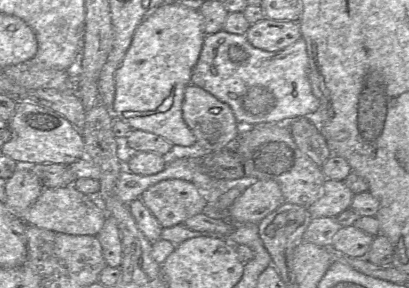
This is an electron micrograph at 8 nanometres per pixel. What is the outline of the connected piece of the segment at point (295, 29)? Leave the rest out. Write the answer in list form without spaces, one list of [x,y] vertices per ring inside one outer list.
[[[264,18],[252,24],[245,36],[255,48],[278,52],[299,40],[301,30],[298,22]]]

